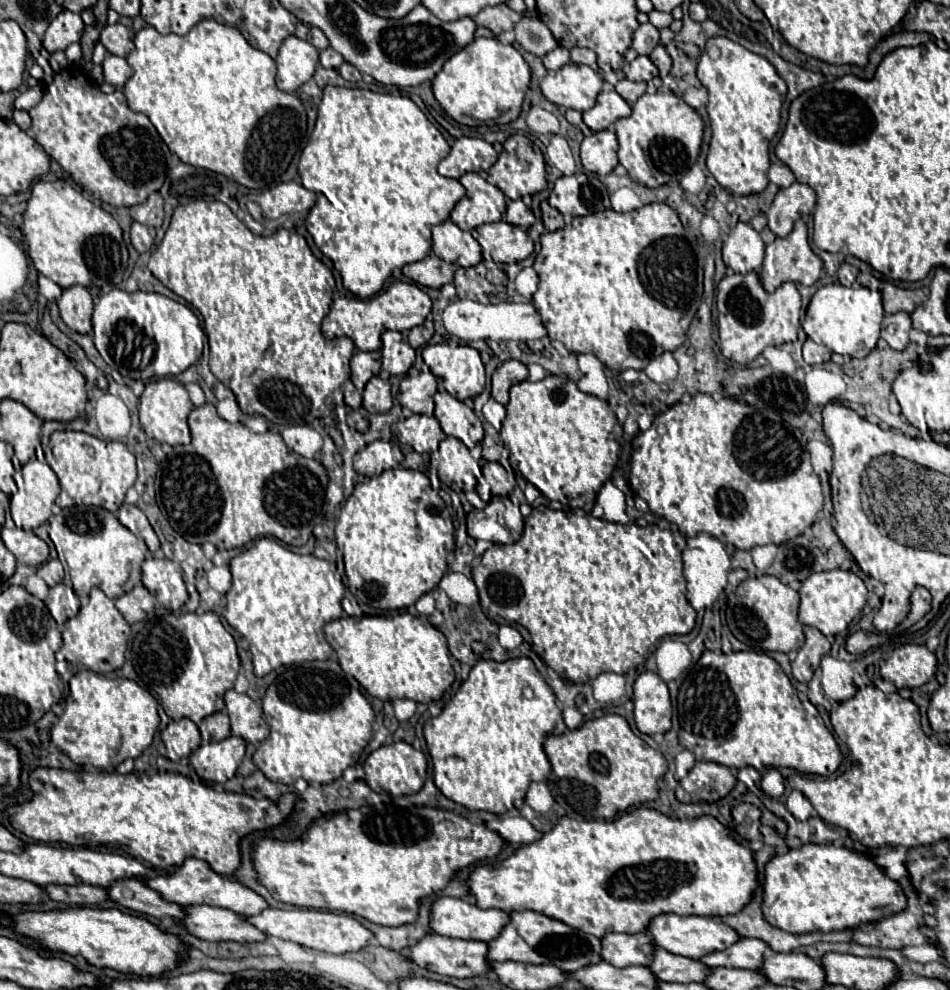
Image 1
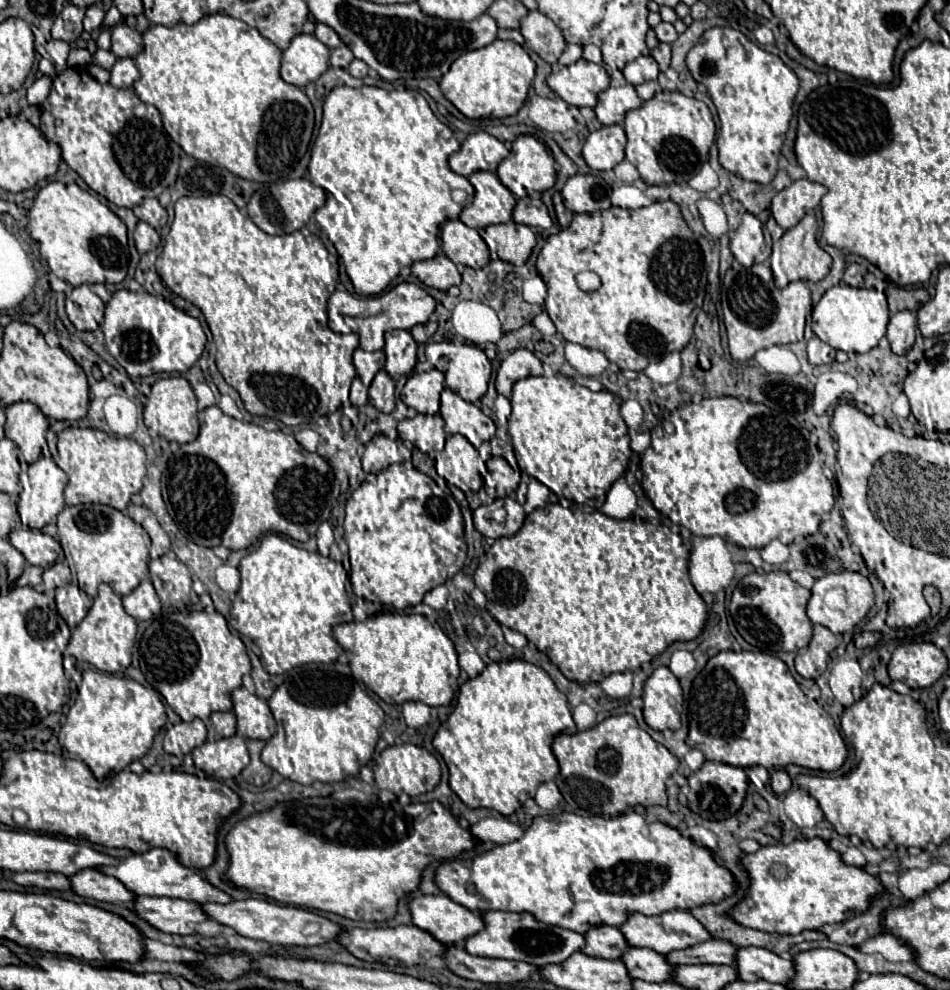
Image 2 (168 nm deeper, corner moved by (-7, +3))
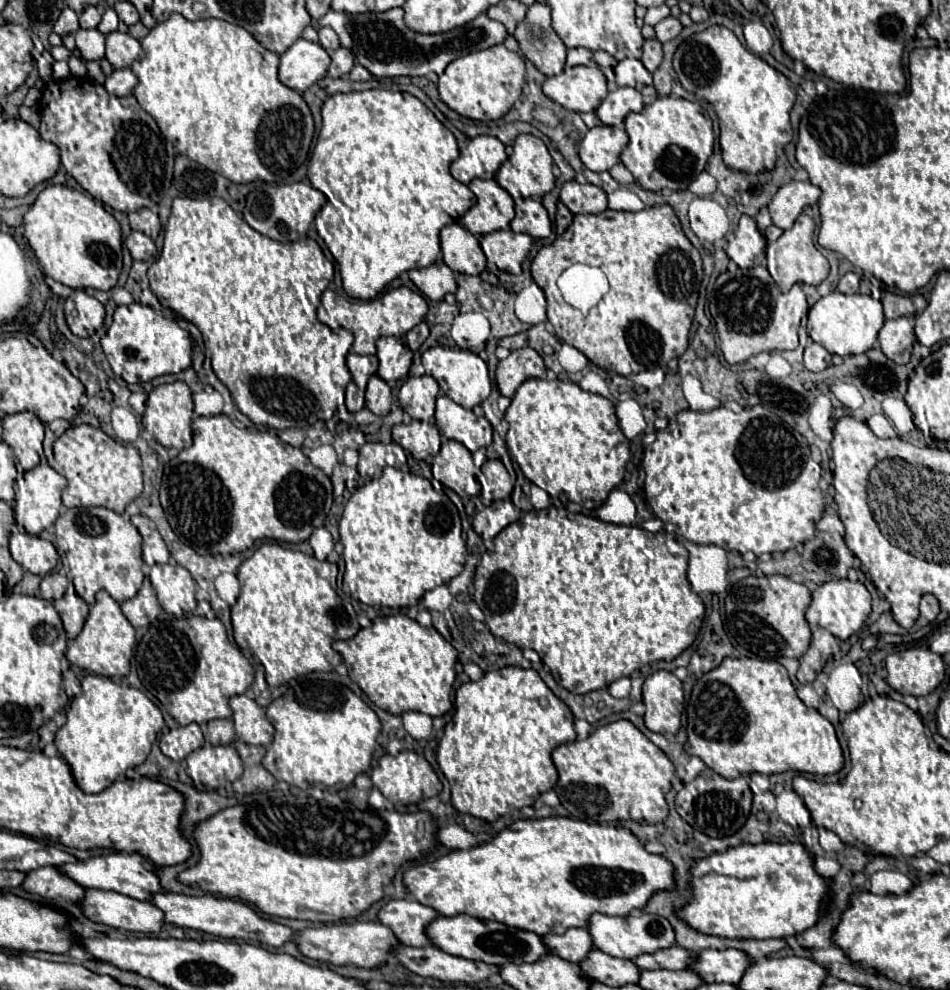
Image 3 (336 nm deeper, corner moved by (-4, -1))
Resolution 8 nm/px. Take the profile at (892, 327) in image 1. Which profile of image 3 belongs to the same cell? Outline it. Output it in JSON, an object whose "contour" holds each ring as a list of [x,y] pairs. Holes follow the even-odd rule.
{"contour":[[[895,318],[895,320],[885,320],[885,326],[879,330],[879,344],[883,354],[897,362],[905,364],[909,362],[909,356],[913,352],[913,320],[911,318]]]}

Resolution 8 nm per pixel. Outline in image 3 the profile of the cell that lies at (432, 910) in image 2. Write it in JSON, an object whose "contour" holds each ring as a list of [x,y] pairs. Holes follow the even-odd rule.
{"contour":[[[389,900],[377,920],[389,926],[405,946],[431,946],[429,938],[425,938],[425,922],[433,922],[437,916],[437,910],[421,906],[417,900]]]}

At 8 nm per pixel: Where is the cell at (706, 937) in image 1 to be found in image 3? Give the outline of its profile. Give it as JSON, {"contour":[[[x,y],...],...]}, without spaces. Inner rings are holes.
{"contour":[[[633,910],[627,916],[607,916],[607,914],[593,914],[589,922],[589,934],[593,936],[595,948],[603,950],[605,954],[617,958],[637,958],[641,954],[653,954],[661,948],[669,948],[675,944],[673,926],[669,926],[667,918],[657,918],[655,914],[645,914],[643,910]]]}

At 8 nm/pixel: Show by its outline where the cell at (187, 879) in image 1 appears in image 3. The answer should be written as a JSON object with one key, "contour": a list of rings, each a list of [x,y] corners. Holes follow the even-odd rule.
{"contour":[[[113,852],[109,856],[97,856],[97,858],[81,860],[75,864],[65,864],[65,866],[61,866],[61,872],[65,872],[69,878],[73,878],[77,884],[81,884],[85,888],[113,890],[113,892],[119,892],[119,894],[135,898],[135,900],[149,900],[149,894],[157,894],[157,892],[167,894],[167,890],[161,886],[155,870],[145,866],[147,862],[149,862],[149,858],[145,858],[141,854]]]}

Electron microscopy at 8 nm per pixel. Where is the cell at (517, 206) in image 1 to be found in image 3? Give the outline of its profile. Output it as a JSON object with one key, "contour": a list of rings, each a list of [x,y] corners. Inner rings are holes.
{"contour":[[[519,198],[515,204],[515,218],[511,222],[513,232],[523,232],[531,238],[547,238],[551,234],[551,220],[539,200]]]}

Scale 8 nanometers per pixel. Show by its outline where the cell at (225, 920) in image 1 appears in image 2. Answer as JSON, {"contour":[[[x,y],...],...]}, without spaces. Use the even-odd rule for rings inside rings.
{"contour":[[[136,896],[132,900],[132,910],[136,916],[146,920],[160,932],[168,934],[196,934],[194,924],[204,922],[204,914],[200,914],[200,906],[196,902],[172,900],[172,898],[152,898],[152,896]]]}

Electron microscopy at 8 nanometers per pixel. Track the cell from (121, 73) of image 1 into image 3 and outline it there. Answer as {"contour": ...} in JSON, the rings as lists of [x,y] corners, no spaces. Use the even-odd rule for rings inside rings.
{"contour":[[[131,68],[113,70],[113,74],[107,76],[105,80],[105,90],[113,96],[129,96],[135,86],[137,86],[137,76],[131,72]]]}

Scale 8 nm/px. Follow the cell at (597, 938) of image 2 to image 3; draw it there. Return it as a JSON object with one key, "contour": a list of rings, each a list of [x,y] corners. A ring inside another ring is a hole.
{"contour":[[[569,928],[565,934],[545,934],[545,944],[553,950],[553,954],[561,956],[569,962],[583,962],[589,956],[589,950],[593,950],[593,938],[589,938],[589,932],[585,928]]]}

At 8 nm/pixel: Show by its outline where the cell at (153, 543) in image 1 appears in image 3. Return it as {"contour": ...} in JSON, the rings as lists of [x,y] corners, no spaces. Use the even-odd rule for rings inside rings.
{"contour":[[[137,514],[137,516],[131,516],[131,522],[137,526],[139,534],[143,536],[143,560],[149,566],[165,564],[169,560],[169,550],[161,534],[157,532],[157,526],[153,524],[153,520],[149,520],[143,514]]]}

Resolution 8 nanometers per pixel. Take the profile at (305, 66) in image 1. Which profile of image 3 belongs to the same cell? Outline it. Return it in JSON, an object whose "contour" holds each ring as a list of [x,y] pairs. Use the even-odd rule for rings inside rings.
{"contour":[[[299,38],[285,54],[281,54],[279,80],[297,92],[305,92],[327,74],[329,62],[331,58],[321,44]]]}

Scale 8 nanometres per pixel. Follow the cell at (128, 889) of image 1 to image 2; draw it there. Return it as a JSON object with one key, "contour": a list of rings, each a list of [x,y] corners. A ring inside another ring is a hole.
{"contour":[[[84,868],[72,876],[68,876],[72,892],[84,898],[94,898],[102,902],[128,902],[128,898],[134,898],[130,890],[122,882],[118,882],[112,876],[100,874],[96,868]]]}

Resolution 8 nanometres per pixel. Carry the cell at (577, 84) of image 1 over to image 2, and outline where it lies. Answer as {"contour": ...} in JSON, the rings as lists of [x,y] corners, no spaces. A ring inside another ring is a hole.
{"contour":[[[582,58],[552,72],[548,78],[548,86],[568,104],[574,104],[578,108],[594,108],[598,102],[598,94],[610,86],[610,76],[602,66]]]}

